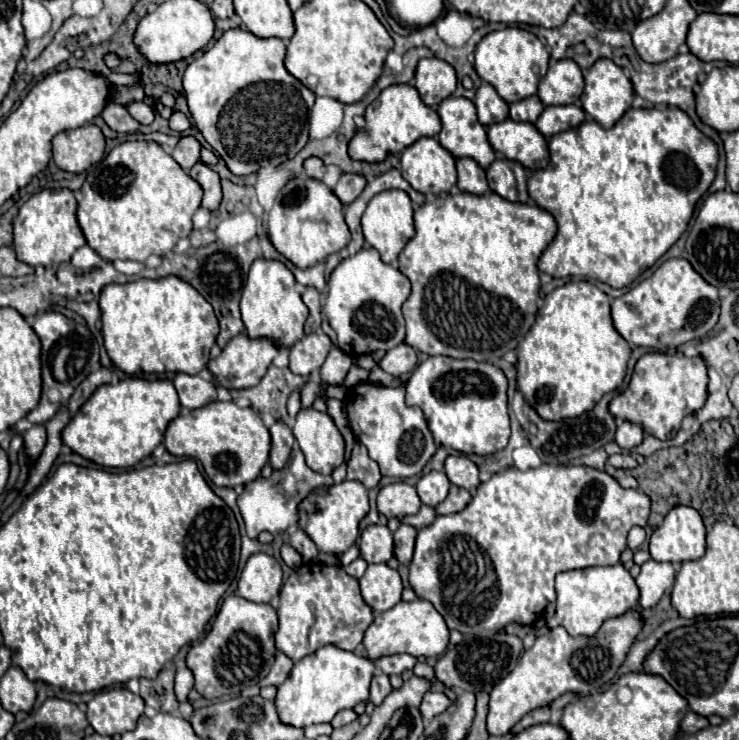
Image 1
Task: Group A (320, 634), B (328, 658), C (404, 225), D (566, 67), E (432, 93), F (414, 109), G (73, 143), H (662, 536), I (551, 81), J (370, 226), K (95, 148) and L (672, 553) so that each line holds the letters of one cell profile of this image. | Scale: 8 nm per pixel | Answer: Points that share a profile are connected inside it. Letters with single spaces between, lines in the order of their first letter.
A
B
C J
D I
E
F
G K
H L

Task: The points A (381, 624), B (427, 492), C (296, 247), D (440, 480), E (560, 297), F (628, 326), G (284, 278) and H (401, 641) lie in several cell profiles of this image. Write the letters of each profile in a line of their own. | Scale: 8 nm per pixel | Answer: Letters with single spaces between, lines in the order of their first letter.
A H
B D
C
E
F
G

